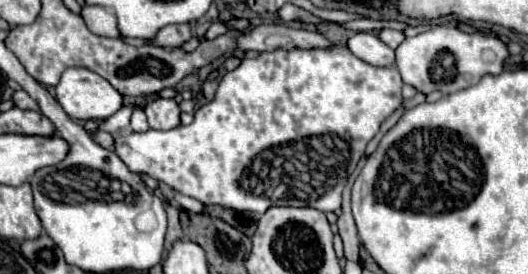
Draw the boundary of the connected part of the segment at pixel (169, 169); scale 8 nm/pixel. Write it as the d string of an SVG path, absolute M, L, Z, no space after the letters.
M333 45L333 49L275 49L271 53L261 53L255 59L243 59L241 65L229 73L219 83L215 99L195 111L195 121L191 125L179 125L169 131L149 129L145 133L129 133L129 135L113 135L115 137L115 153L117 157L137 175L145 173L161 183L167 183L177 193L193 197L203 205L223 205L229 209L243 209L253 213L265 213L271 205L291 205L291 207L313 207L323 213L337 211L341 207L341 191L347 185L349 175L355 171L359 157L365 153L367 143L379 131L379 125L401 105L401 75L395 67L373 67L365 61L359 61L347 47Z

